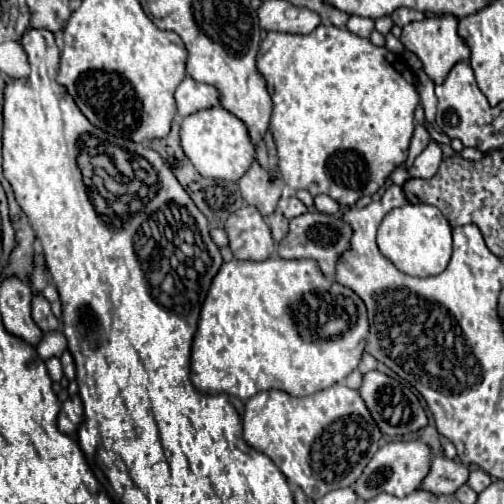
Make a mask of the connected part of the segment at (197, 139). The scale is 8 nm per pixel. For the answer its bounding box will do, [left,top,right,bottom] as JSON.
[181,105,255,181]

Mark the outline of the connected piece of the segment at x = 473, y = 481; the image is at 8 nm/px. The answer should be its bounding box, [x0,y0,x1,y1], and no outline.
[467,469,491,491]

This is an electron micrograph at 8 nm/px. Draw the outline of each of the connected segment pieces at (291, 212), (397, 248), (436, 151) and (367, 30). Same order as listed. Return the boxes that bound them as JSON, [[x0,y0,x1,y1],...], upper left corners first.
[[279,197,307,219],[377,203,451,275],[409,139,443,179],[347,17,373,37]]

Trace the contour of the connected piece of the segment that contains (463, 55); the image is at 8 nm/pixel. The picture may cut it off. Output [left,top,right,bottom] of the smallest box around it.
[401,15,469,83]

